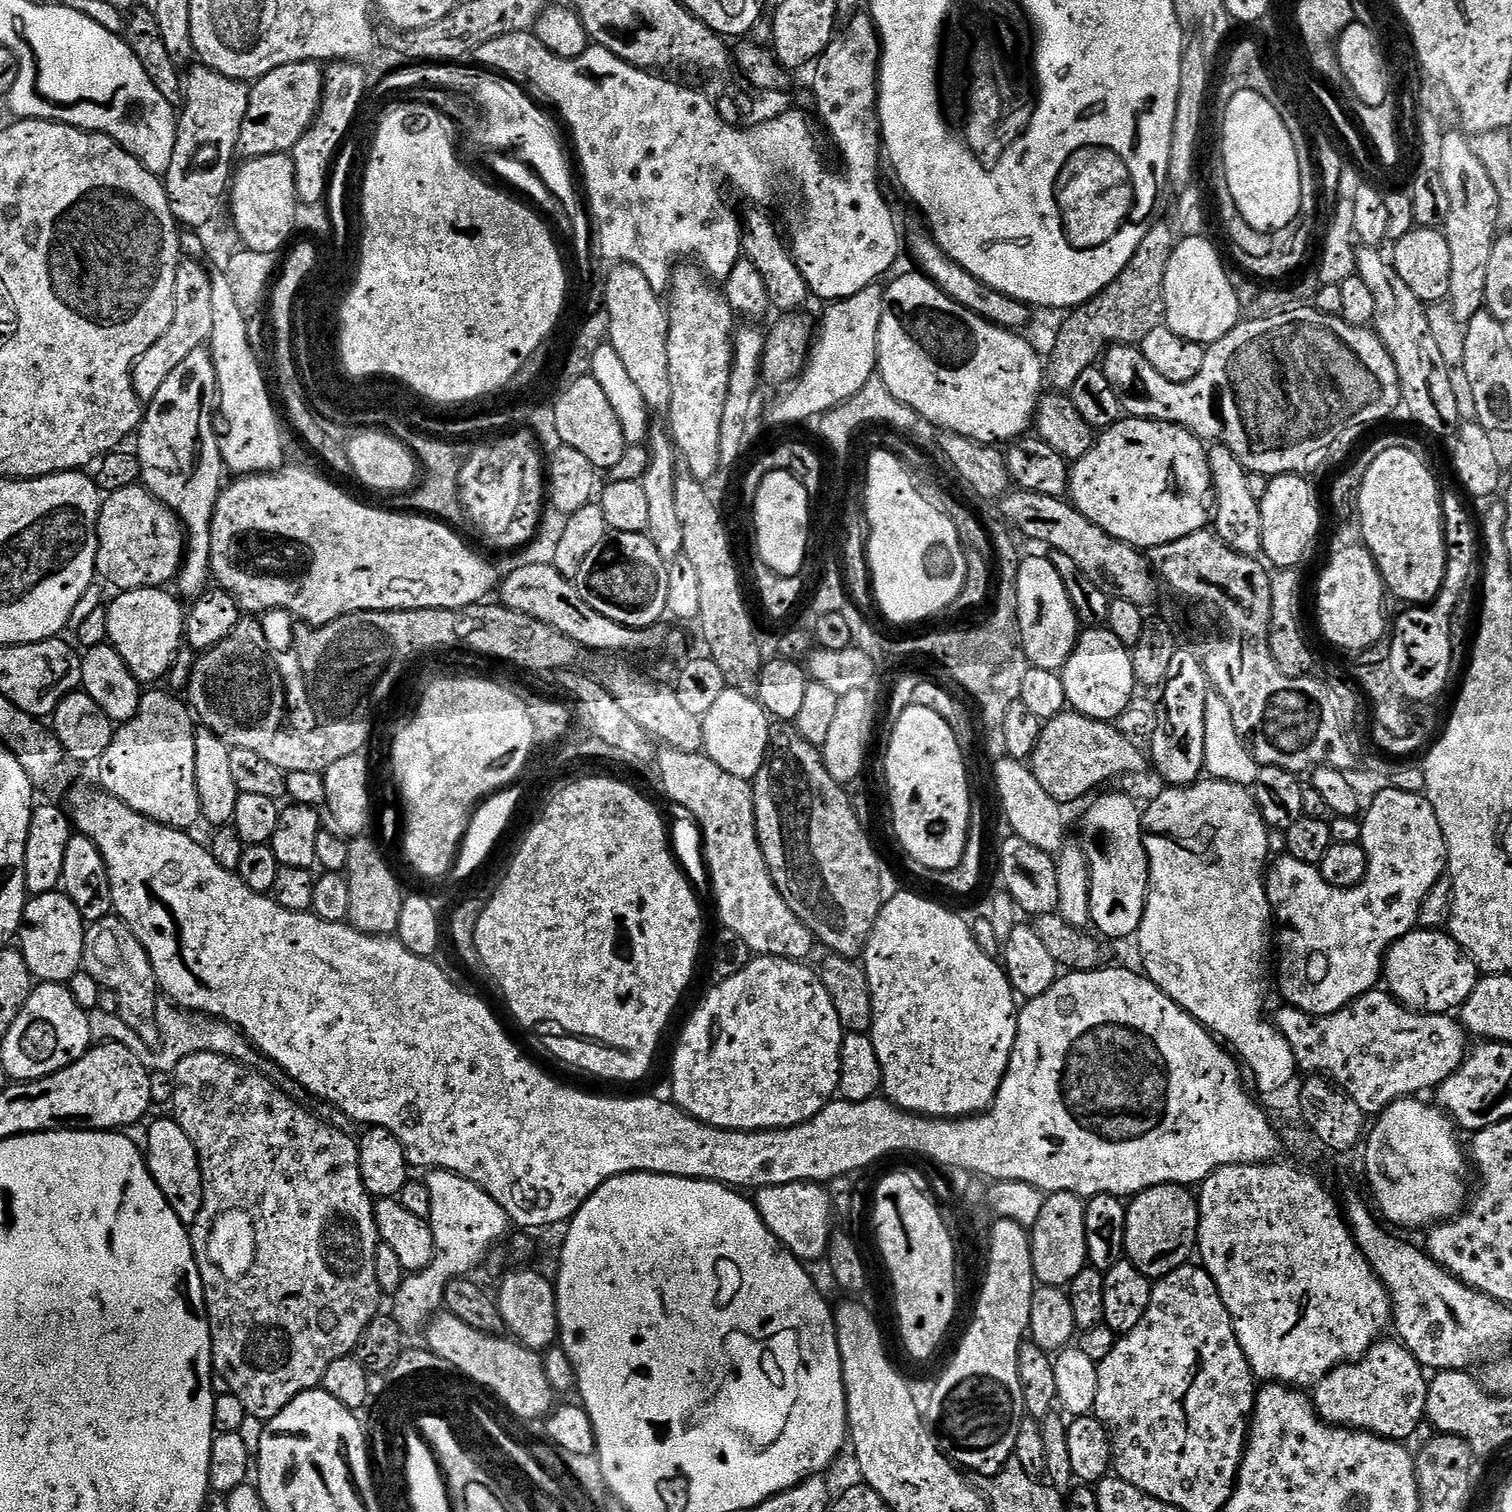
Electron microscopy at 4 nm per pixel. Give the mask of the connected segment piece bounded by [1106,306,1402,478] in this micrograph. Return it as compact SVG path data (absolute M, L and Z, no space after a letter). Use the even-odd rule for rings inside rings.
M1292 306L1289 307L1287 312L1279 312L1276 316L1267 316L1261 320L1245 319L1237 324L1234 330L1230 330L1230 334L1226 334L1218 342L1207 345L1202 370L1198 370L1198 374L1194 378L1190 378L1181 384L1175 384L1166 378L1162 378L1162 374L1158 374L1158 370L1154 370L1154 366L1150 366L1150 362L1140 352L1139 347L1131 344L1111 345L1106 352L1106 360L1107 358L1107 378L1112 383L1112 387L1123 397L1122 408L1129 417L1137 420L1170 422L1190 430L1201 442L1225 444L1227 448L1239 456L1249 473L1265 478L1289 474L1307 477L1309 475L1308 471L1312 468L1312 456L1326 451L1328 440L1338 439L1343 432L1348 432L1351 428L1360 428L1363 424L1376 424L1379 420L1386 419L1396 407L1399 409L1402 404L1398 370L1395 368L1386 346L1380 341L1375 331L1368 326L1349 324L1341 315L1322 314L1314 306L1308 306L1308 308Z

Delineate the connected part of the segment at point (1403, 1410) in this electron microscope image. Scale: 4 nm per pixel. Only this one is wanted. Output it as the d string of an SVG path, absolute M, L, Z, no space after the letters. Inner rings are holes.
M1381 1338L1372 1349L1358 1360L1339 1364L1333 1372L1327 1372L1316 1385L1310 1399L1316 1406L1320 1419L1337 1428L1354 1428L1362 1432L1373 1432L1384 1440L1408 1442L1426 1420L1426 1398L1429 1377L1423 1364L1416 1361L1414 1354L1399 1339Z

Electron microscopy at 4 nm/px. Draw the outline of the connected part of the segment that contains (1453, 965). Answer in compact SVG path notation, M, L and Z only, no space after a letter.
M1413 930L1398 942L1394 942L1388 949L1388 955L1384 958L1383 979L1388 980L1387 991L1395 996L1406 1008L1413 1012L1438 1012L1451 1013L1458 1010L1470 998L1478 979L1476 963L1468 956L1468 953L1452 939L1444 930Z

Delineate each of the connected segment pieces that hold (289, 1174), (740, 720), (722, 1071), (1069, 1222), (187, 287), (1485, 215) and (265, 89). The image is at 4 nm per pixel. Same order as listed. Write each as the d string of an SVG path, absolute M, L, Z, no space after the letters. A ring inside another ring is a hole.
M202 1052L190 1054L178 1062L174 1078L176 1078L176 1093L172 1096L172 1104L176 1107L174 1118L180 1123L182 1130L186 1130L190 1142L194 1142L196 1152L200 1156L200 1169L204 1179L204 1205L198 1214L195 1227L201 1230L207 1225L210 1216L214 1216L218 1210L224 1210L224 1214L244 1214L250 1220L250 1226L258 1228L258 1234L260 1234L260 1257L257 1269L240 1285L223 1283L218 1278L217 1272L204 1262L205 1253L197 1251L196 1265L199 1266L206 1285L204 1302L208 1307L208 1325L212 1335L212 1363L215 1371L219 1379L221 1376L228 1383L227 1391L236 1395L242 1402L247 1415L267 1422L276 1417L287 1404L294 1402L298 1394L311 1392L313 1388L321 1387L330 1362L338 1362L338 1358L353 1355L363 1332L381 1311L380 1276L376 1273L376 1251L382 1248L382 1241L376 1225L374 1200L368 1195L366 1186L362 1182L360 1150L357 1141L345 1132L331 1128L325 1120L321 1120L316 1115L315 1111L289 1098L286 1093L280 1091L278 1086L274 1086L274 1082L270 1082L255 1068L239 1064L228 1056Z
M729 686L714 706L703 716L704 755L709 756L726 774L734 774L746 781L753 781L758 770L768 759L768 733L770 717L759 699L751 700Z
M757 955L755 958L749 960L748 964L743 969L734 973L730 977L721 979L716 985L717 988L712 988L708 992L708 997L697 1006L692 1012L692 1017L684 1024L684 1029L680 1032L680 1041L676 1044L676 1053L672 1056L672 1096L676 1107L681 1108L683 1112L693 1116L695 1120L701 1120L704 1124L709 1124L715 1128L725 1128L726 1130L734 1130L735 1132L761 1132L762 1130L770 1130L771 1128L789 1128L795 1124L806 1122L810 1118L814 1118L814 1114L818 1114L818 1110L822 1110L826 1105L832 1103L834 1097L837 1095L840 1086L840 1051L842 1050L842 1042L846 1035L844 1027L840 1025L838 1018L838 1010L834 1010L834 1002L830 998L830 994L826 990L826 986L821 982L819 975L815 971L808 969L807 963L799 960L783 960L777 956L762 956Z
M1053 1192L1045 1199L1036 1224L1030 1228L1034 1274L1041 1285L1064 1288L1088 1264L1084 1205L1081 1197L1069 1192Z
M185 259L178 266L178 278L174 278L174 318L170 328L138 358L132 368L132 385L136 396L142 402L150 401L158 390L162 390L162 382L174 374L174 370L181 362L186 362L194 350L205 347L212 339L214 326L214 309L210 299L211 280L210 272L203 268L199 259Z
M1444 146L1438 175L1448 199L1448 213L1442 218L1442 231L1450 242L1450 313L1457 322L1467 324L1484 308L1486 265L1490 263L1490 250L1502 224L1498 191L1486 167L1482 166L1482 162L1467 146Z
M307 60L270 70L270 74L251 85L246 118L240 131L239 151L248 158L291 153L292 146L298 142L298 138L302 138L302 134L306 134L316 119L325 91L326 72L319 63Z

